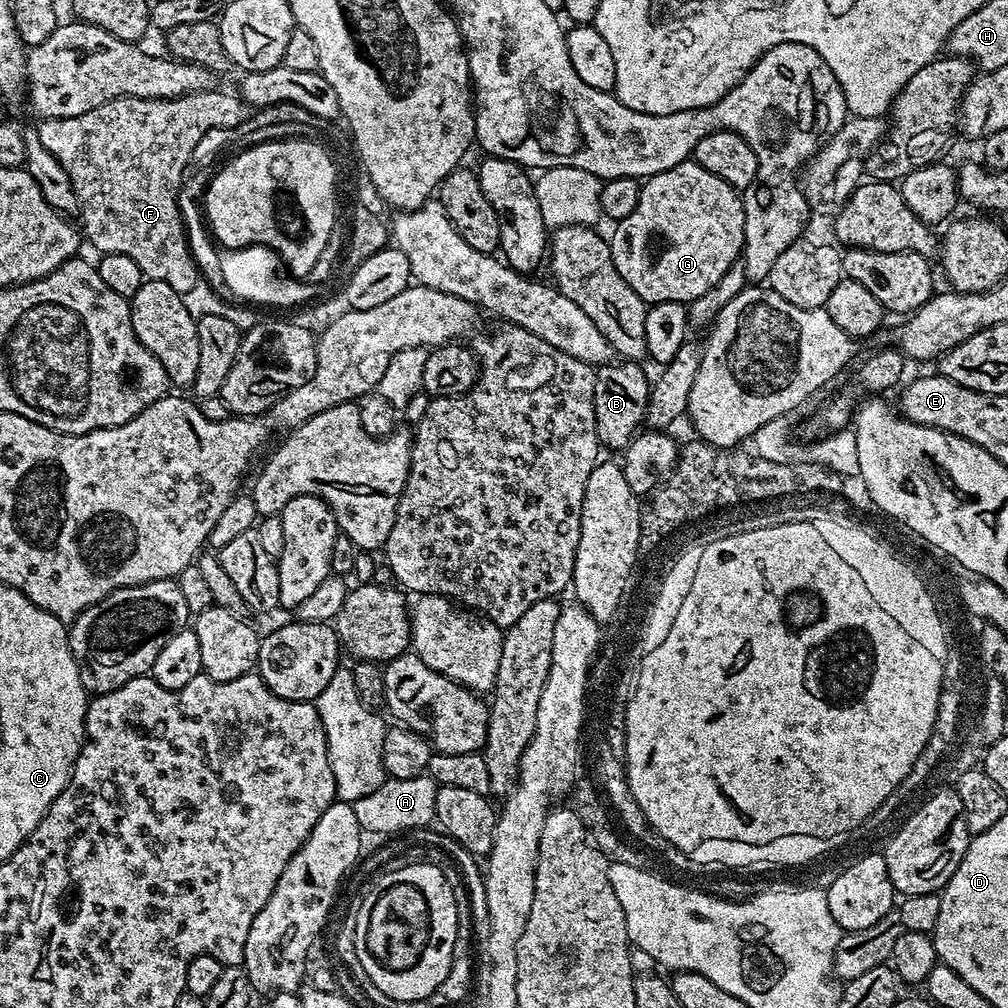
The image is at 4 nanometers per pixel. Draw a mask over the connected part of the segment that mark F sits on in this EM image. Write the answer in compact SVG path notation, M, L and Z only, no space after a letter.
M220 91L186 94L178 98L123 96L102 106L94 106L94 110L86 110L86 114L78 114L74 118L40 120L38 124L42 146L46 146L46 150L58 158L62 170L70 174L74 194L80 203L79 223L87 243L89 240L100 254L126 254L126 258L134 258L147 279L166 282L166 286L181 294L193 289L202 279L188 245L180 212L183 168L207 131L215 128L236 130L246 119L246 105L241 97Z

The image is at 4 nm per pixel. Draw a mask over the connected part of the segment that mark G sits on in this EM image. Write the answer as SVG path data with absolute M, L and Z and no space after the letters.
M689 158L662 174L654 174L643 181L638 206L634 214L615 225L610 235L612 261L618 266L618 274L649 305L689 302L704 296L728 271L732 263L741 259L744 250L744 229L746 227L746 204L741 193L722 178L702 170L695 160Z

